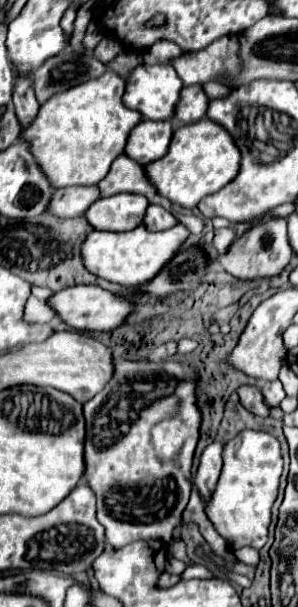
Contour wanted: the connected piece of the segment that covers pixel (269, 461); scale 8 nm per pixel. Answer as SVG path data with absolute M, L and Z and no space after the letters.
M244 429L224 445L224 467L216 485L216 491L206 505L206 515L214 523L216 531L232 545L232 549L250 545L264 547L268 539L270 509L278 495L278 481L282 475L280 443L266 431Z

